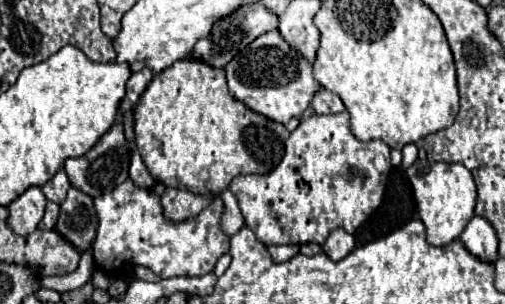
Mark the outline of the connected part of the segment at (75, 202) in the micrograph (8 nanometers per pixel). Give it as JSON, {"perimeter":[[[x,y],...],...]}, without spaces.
{"perimeter":[[[71,186],[67,192],[67,200],[61,204],[61,214],[55,228],[81,252],[89,250],[91,242],[95,240],[93,200],[79,188]]]}

